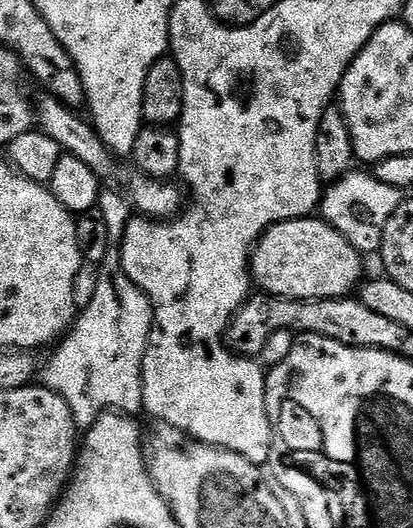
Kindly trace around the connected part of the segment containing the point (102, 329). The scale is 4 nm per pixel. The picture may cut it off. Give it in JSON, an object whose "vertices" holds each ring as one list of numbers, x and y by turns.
{"vertices":[[103,188,96,207,108,223,108,255,100,266,98,286,86,310,77,314,72,328,40,369,41,384,66,400,75,425,82,431,107,411,134,415,142,409,142,364,154,326,154,308,148,295,122,269,122,240,132,216,127,194]]}

